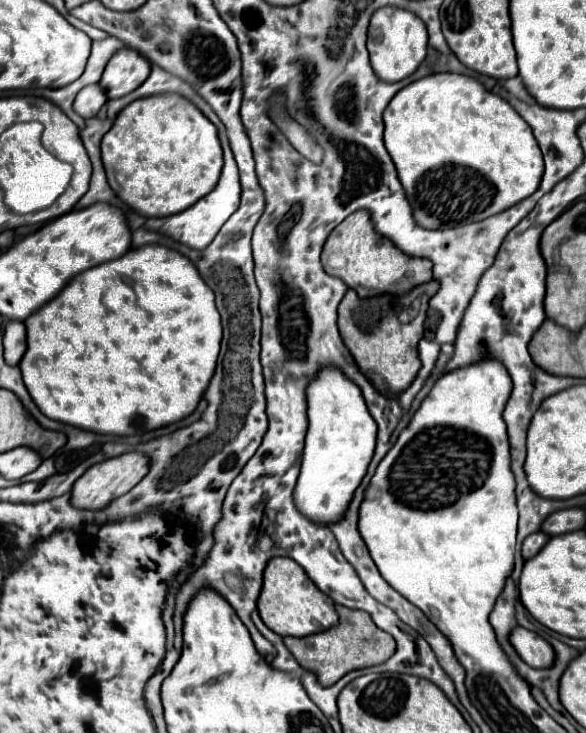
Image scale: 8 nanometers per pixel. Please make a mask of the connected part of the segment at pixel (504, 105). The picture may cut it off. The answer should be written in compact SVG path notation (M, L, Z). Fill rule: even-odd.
M435 73L429 77L423 77L419 81L413 81L411 85L403 87L389 103L389 107L383 113L383 121L385 121L385 147L397 167L397 175L399 181L407 193L407 199L413 207L413 217L415 221L425 227L425 229L449 229L449 227L459 227L465 223L477 223L483 219L489 219L517 203L521 203L521 199L527 199L529 195L533 195L533 191L537 191L539 183L541 183L541 175L543 175L543 157L541 157L541 149L531 133L531 129L527 131L527 123L521 119L521 115L499 95L487 91L477 79L467 77L467 75L457 75L457 73Z

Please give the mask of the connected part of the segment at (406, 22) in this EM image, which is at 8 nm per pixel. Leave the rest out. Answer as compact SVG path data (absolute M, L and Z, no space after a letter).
M383 7L375 11L369 25L369 41L367 49L371 55L371 67L375 75L387 83L397 83L417 71L417 67L425 61L429 47L429 33L425 23L407 9Z

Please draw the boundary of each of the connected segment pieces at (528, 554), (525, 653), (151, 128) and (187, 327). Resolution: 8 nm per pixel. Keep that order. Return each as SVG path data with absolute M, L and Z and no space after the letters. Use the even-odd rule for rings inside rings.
M543 531L529 535L523 543L523 559L531 559L533 555L537 555L541 551L541 547L547 543L547 539L549 539L549 535L545 535Z
M517 627L511 633L511 643L527 665L531 665L535 669L553 667L555 649L543 637L539 637L537 633L533 633L525 627Z
M177 93L151 95L127 105L101 141L101 159L117 197L145 217L169 217L189 209L213 191L223 167L215 125Z
M145 245L139 249L129 249L129 253L125 253L123 257L97 265L89 271L83 271L79 275L73 277L73 281L49 303L45 303L39 311L35 311L27 321L27 353L23 355L19 367L23 373L23 383L31 395L31 399L35 401L35 405L39 407L39 411L55 421L67 423L71 427L83 429L83 431L91 431L97 435L119 435L119 437L129 437L129 435L141 435L147 431L155 431L161 427L167 427L171 423L177 423L185 417L189 417L199 401L205 395L205 387L209 387L209 379L213 377L215 365L217 365L217 357L219 357L219 349L221 349L221 315L217 315L217 307L215 307L215 299L213 299L213 291L209 291L209 287L205 287L203 279L199 277L199 273L195 271L195 265L179 255L177 251L171 251L167 247L161 245ZM113 285L117 287L117 293L105 301L105 293L113 289ZM121 301L129 301L129 307L121 313L115 311L115 307Z

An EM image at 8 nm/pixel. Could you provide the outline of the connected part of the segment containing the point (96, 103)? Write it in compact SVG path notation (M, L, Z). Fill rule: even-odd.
M89 85L85 89L79 91L79 95L75 97L73 109L83 117L83 119L91 119L99 113L99 109L107 103L107 95L105 91L101 91L99 85Z

